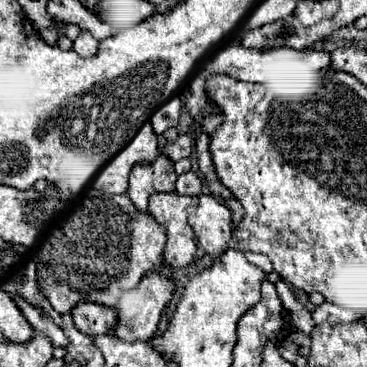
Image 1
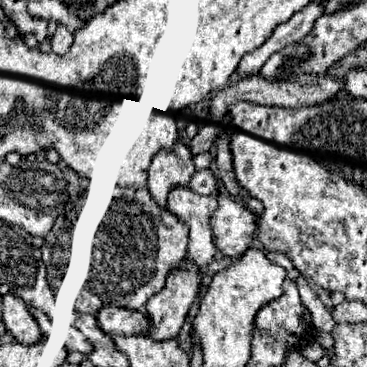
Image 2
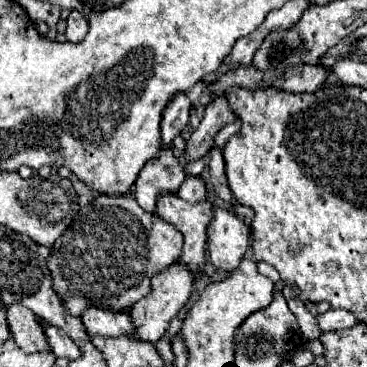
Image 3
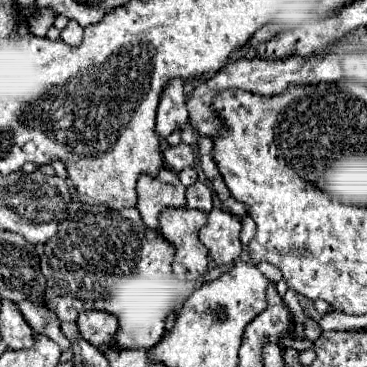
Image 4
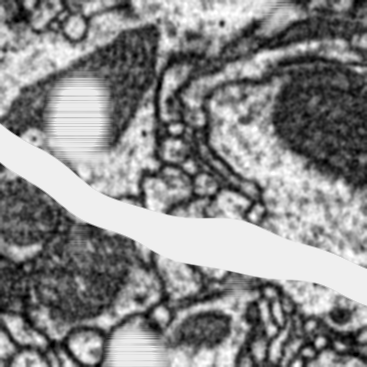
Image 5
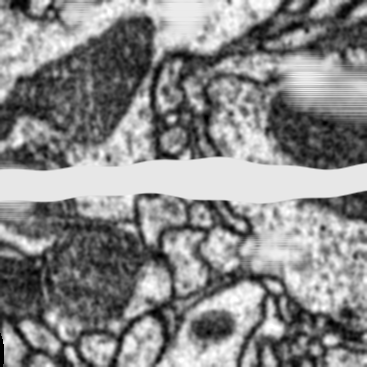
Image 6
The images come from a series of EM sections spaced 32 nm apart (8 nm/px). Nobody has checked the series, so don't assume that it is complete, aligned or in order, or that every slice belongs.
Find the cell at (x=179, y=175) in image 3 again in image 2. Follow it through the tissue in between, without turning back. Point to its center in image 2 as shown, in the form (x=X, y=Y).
(x=172, y=169)

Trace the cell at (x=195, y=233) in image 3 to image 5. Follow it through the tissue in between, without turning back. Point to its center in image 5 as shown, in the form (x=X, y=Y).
(x=184, y=280)

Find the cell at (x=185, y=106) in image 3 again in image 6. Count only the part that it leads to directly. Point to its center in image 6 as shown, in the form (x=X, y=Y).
(x=169, y=97)

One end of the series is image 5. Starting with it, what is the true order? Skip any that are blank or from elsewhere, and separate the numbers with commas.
5, 6, 4, 1, 2, 3

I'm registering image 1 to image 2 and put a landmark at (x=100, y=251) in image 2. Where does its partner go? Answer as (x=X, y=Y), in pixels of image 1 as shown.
(x=75, y=243)

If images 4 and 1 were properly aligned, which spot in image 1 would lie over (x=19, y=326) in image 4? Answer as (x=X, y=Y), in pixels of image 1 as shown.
(x=11, y=317)

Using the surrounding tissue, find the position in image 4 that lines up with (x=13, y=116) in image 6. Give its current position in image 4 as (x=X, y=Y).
(x=14, y=136)

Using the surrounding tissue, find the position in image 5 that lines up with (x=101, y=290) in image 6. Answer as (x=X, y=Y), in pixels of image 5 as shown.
(x=93, y=289)

